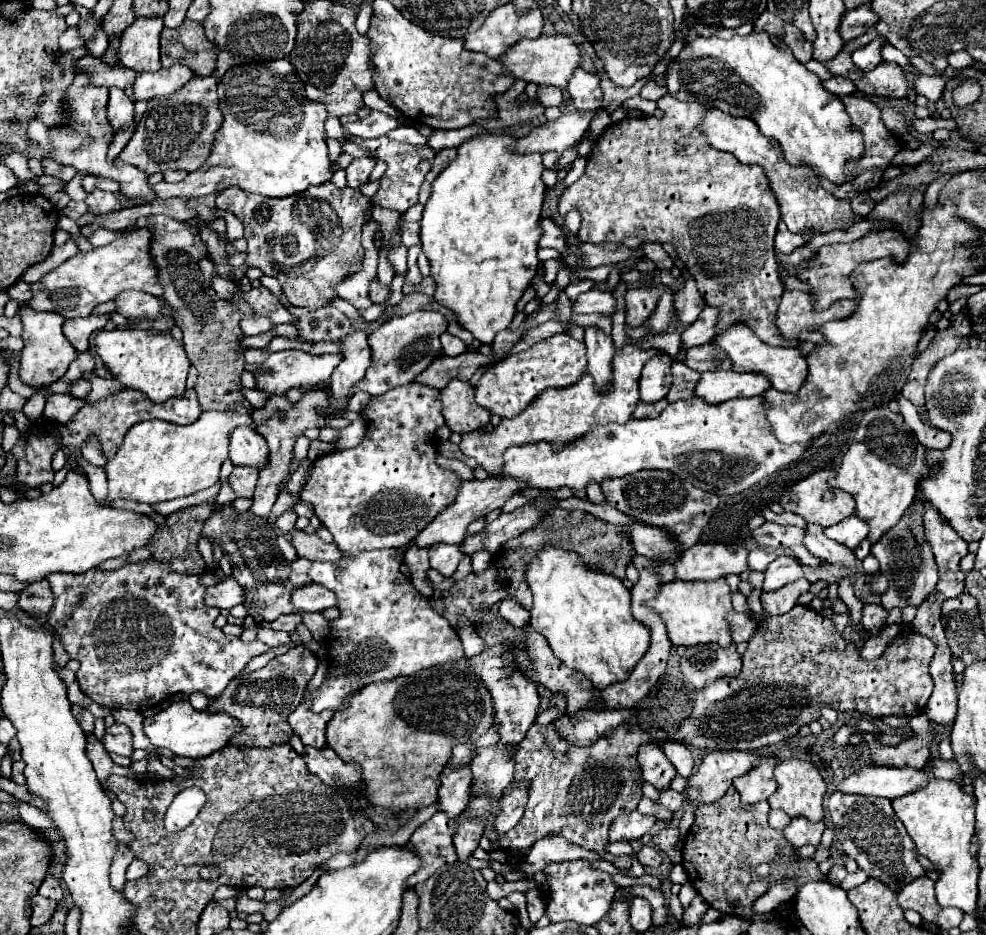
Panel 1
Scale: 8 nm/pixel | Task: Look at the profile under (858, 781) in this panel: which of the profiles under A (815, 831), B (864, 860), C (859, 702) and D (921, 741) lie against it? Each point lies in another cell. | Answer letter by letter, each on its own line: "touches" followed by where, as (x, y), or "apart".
A: apart
B: touches (864, 794)
C: apart
D: touches (897, 766)

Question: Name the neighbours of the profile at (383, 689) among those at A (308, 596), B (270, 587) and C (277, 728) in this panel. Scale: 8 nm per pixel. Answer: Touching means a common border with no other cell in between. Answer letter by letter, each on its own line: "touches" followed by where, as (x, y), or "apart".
A: apart
B: apart
C: apart

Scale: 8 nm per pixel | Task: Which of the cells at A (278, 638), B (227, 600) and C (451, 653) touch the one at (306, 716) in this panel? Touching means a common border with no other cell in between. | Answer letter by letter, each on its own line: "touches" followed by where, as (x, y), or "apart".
A: apart
B: apart
C: touches (313, 710)

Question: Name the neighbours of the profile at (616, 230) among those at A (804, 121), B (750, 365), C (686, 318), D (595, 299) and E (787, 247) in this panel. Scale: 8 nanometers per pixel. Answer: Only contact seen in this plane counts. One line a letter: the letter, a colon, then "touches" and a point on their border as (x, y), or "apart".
A: touches (691, 100)
B: touches (756, 336)
C: touches (696, 286)
D: apart
E: touches (773, 241)

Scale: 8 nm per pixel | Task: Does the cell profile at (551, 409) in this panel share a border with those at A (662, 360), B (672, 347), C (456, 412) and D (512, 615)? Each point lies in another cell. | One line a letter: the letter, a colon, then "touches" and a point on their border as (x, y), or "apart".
A: touches (641, 372)
B: touches (646, 349)
C: touches (472, 431)
D: apart

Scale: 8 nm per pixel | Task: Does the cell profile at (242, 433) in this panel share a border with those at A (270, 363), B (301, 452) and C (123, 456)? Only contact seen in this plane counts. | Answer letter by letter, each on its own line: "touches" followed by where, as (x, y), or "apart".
A: apart
B: apart
C: touches (233, 430)

